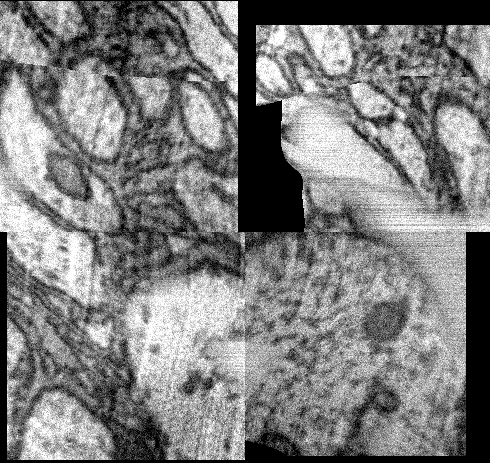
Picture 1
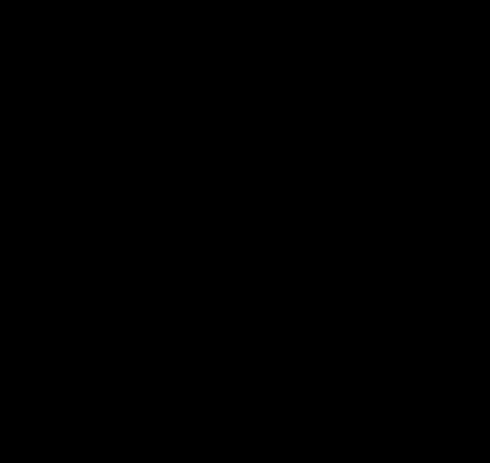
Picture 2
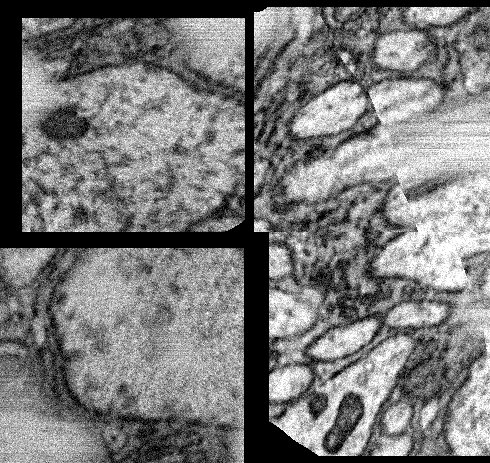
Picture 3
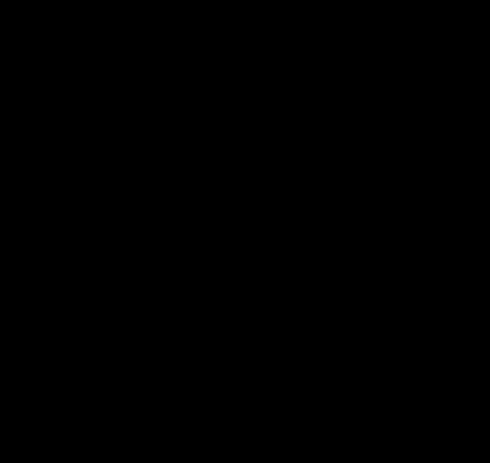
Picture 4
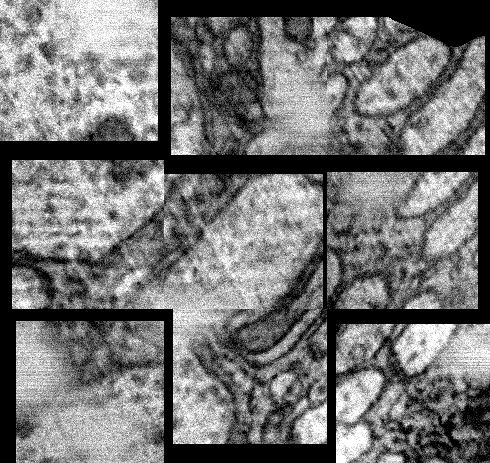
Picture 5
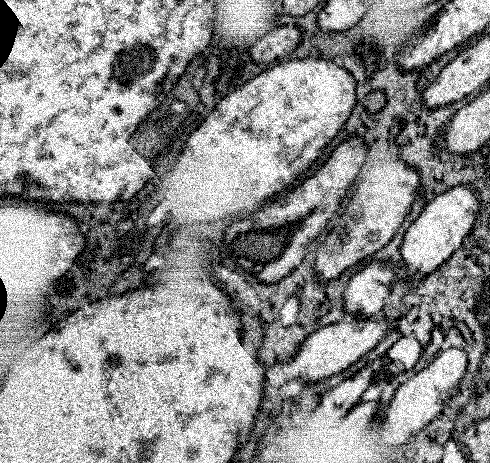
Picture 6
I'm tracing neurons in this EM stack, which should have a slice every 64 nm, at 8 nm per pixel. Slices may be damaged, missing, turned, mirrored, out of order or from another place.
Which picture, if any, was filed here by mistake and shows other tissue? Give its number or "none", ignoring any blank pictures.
none

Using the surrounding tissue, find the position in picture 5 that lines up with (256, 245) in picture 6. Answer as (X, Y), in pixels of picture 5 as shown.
(248, 337)

